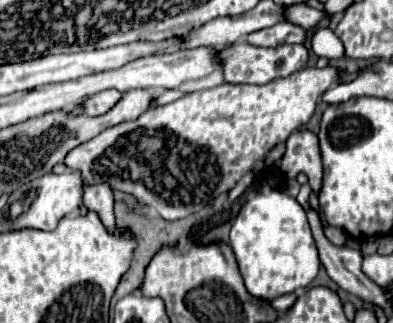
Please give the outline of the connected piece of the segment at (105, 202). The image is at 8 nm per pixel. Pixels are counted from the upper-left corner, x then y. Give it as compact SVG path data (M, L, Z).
M107 182L101 184L89 184L83 192L83 204L89 210L95 210L103 224L109 230L115 230L115 216L113 216L113 188Z

